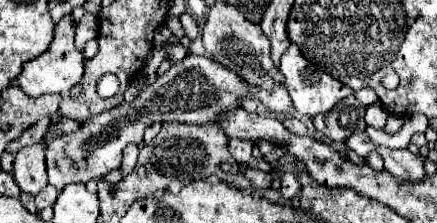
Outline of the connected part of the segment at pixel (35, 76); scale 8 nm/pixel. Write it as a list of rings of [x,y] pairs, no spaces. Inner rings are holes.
[[[63,16],[55,26],[55,38],[47,52],[41,56],[27,60],[23,64],[23,72],[19,74],[19,86],[23,92],[31,98],[37,98],[41,94],[67,94],[73,84],[77,84],[83,76],[83,54],[75,48],[75,28],[73,28],[73,16]]]

